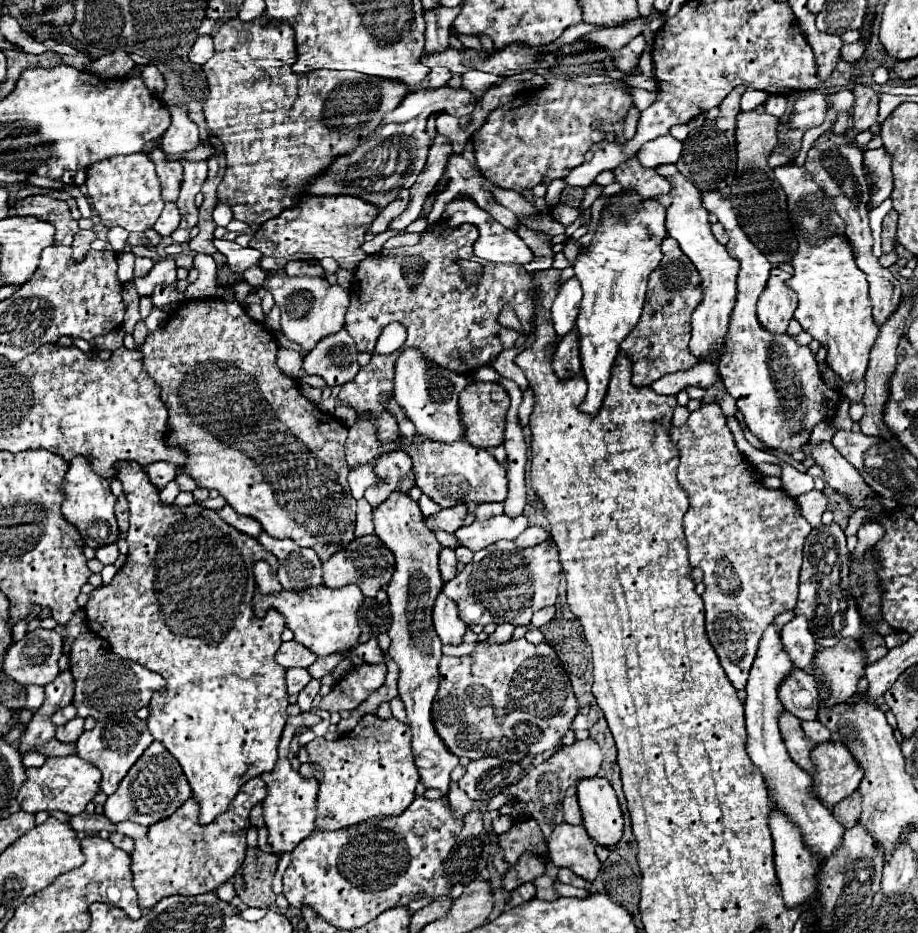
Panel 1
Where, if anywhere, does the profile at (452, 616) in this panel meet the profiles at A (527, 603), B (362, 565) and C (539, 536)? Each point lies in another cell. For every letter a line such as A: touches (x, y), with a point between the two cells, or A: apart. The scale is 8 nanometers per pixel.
A: touches (457, 608)
B: apart
C: apart

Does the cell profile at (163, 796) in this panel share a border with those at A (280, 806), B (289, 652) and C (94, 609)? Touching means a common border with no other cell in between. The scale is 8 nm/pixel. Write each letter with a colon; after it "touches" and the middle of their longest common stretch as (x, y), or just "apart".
A: apart
B: apart
C: touches (178, 762)

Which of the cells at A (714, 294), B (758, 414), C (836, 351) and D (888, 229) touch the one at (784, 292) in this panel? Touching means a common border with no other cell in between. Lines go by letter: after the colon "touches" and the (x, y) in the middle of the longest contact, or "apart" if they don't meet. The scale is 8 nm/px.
A: apart
B: touches (756, 309)
C: touches (795, 293)
D: apart

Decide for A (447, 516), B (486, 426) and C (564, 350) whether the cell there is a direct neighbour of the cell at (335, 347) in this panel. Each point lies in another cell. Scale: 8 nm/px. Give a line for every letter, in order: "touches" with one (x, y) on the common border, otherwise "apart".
A: apart
B: apart
C: apart

